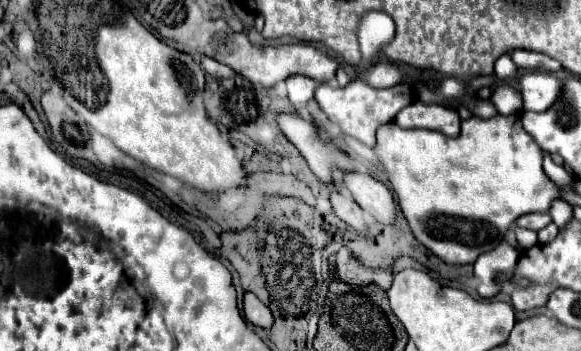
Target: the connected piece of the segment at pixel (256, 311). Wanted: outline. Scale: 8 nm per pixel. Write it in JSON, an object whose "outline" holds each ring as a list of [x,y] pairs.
{"outline":[[[245,292],[243,296],[243,312],[245,312],[245,318],[255,324],[255,326],[261,326],[263,330],[267,330],[273,322],[273,316],[269,312],[269,308],[265,304],[259,302],[259,298],[253,294],[253,292]]]}

